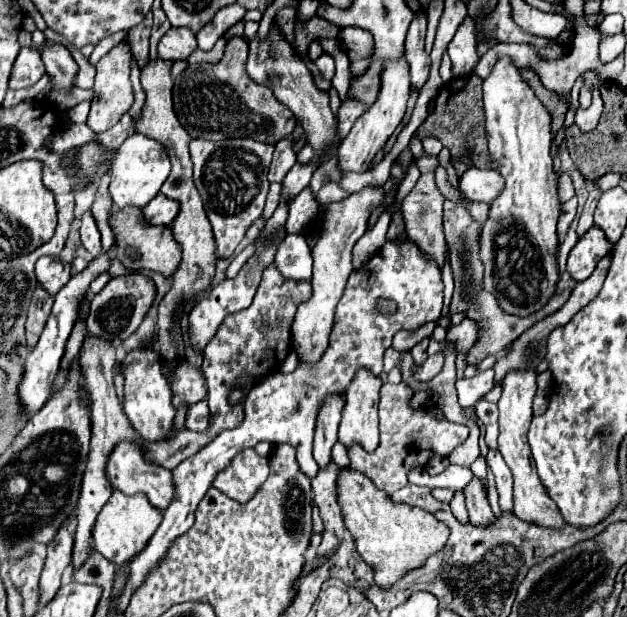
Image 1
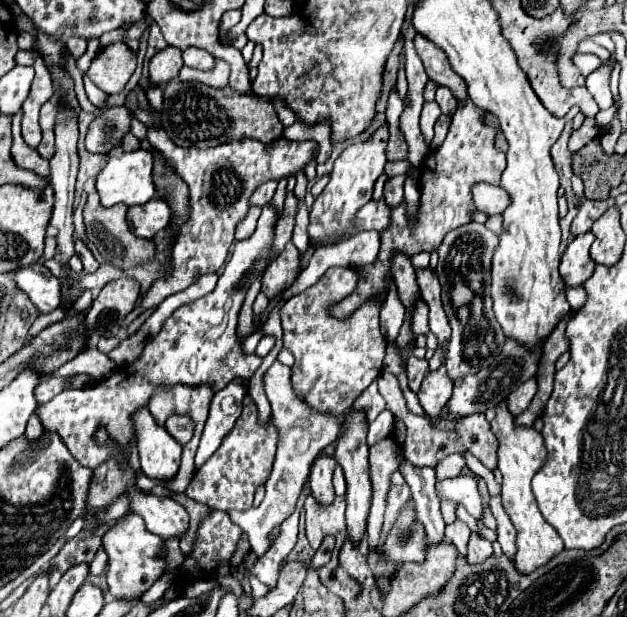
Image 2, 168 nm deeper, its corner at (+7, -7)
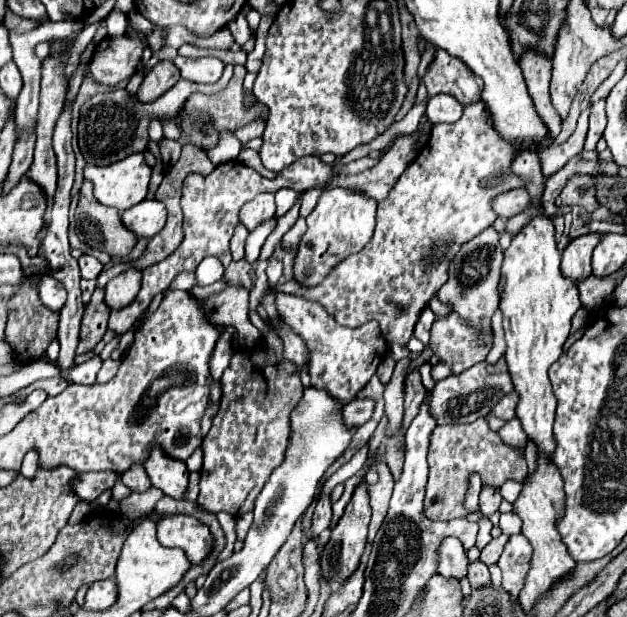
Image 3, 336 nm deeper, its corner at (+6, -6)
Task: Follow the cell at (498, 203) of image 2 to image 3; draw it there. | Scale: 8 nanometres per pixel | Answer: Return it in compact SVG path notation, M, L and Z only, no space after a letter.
M526 188L510 190L510 192L500 194L498 198L494 198L492 204L494 204L494 212L500 218L512 218L512 216L520 214L530 204L530 194L526 192Z

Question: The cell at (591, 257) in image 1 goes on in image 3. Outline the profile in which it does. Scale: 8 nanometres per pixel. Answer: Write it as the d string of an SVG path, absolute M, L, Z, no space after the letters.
M584 234L574 240L564 248L562 252L562 274L572 278L572 280L584 280L592 274L590 258L592 250L600 242L600 234Z

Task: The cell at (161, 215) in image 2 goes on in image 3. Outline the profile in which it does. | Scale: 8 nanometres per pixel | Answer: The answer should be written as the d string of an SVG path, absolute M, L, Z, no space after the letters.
M146 198L142 204L136 204L134 208L122 212L122 224L136 236L152 238L166 224L166 208L162 202Z

